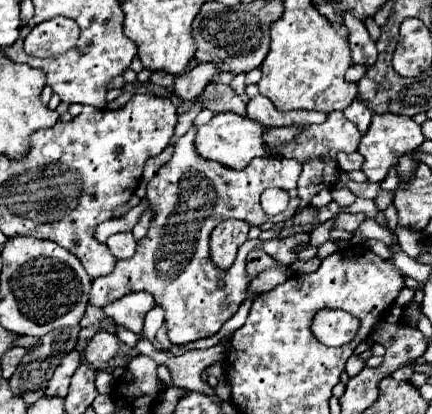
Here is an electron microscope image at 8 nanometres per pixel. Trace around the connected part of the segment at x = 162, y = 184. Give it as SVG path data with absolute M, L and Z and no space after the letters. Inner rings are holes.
M192 124L192 128L182 138L178 138L172 160L164 164L148 182L146 198L150 200L150 210L154 216L148 236L138 242L136 254L130 260L120 260L108 276L100 276L92 282L88 300L92 306L106 306L122 298L126 292L146 290L150 294L158 294L160 290L160 308L167 313L165 324L168 326L168 338L178 346L214 336L222 324L236 314L238 306L248 294L246 264L252 250L264 250L288 267L292 264L292 246L298 242L310 242L308 232L264 242L247 240L238 249L236 260L228 270L222 272L216 268L208 248L208 238L214 226L228 218L246 220L252 226L268 220L282 222L292 218L292 212L296 212L296 206L300 204L296 182L302 166L296 160L286 158L254 158L246 170L238 172L224 168L214 160L200 158L194 146L194 138L196 126ZM272 186L284 188L290 194L288 208L278 216L268 216L260 208L260 194Z

